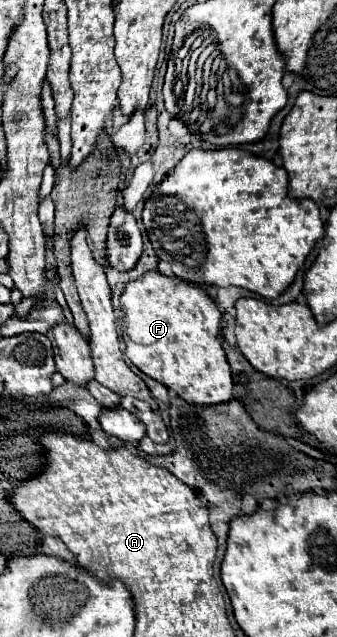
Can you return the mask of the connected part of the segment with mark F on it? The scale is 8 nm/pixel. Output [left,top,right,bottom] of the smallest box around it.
[120,272,234,406]

